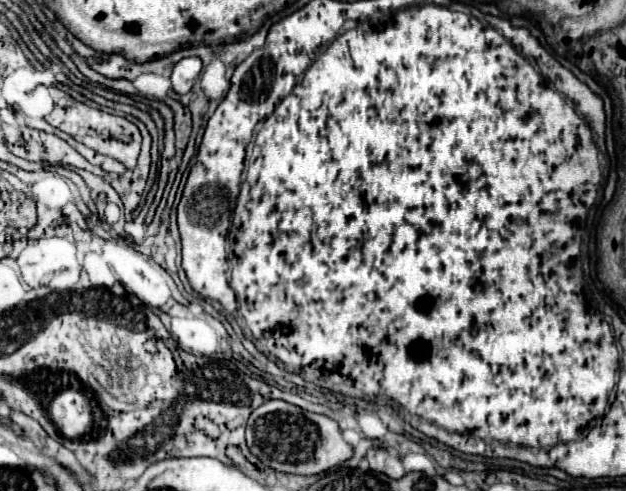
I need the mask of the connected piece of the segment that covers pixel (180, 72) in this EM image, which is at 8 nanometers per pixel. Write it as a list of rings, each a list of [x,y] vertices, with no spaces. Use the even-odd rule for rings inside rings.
[[[191,56],[191,58],[183,58],[181,62],[177,62],[171,74],[173,90],[177,94],[187,94],[193,88],[199,72],[201,72],[201,58]]]

